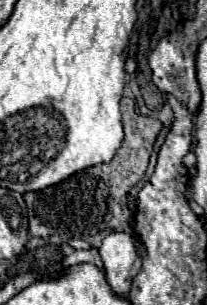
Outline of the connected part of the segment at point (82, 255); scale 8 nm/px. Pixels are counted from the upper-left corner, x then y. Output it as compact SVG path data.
M86 249L86 251L74 251L70 257L64 259L64 267L68 265L76 265L76 263L94 263L102 269L102 259L98 255L98 249Z

